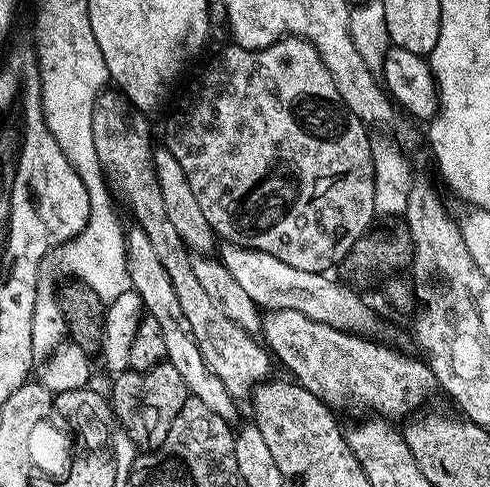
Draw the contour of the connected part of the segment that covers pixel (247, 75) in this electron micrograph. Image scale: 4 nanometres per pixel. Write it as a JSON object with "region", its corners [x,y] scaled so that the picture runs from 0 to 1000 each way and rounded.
{"region":[[[580,76],[561,92],[537,101],[496,101],[471,90],[469,101],[437,117],[412,142],[412,152],[380,183],[380,193],[363,207],[347,251],[339,257],[339,290],[335,302],[359,318],[359,335],[376,349],[384,366],[384,384],[392,384],[392,400],[400,400],[400,417],[408,417],[408,433],[416,433],[416,450],[424,450],[431,470],[455,497],[469,497],[494,509],[547,517],[578,540],[594,542],[612,556],[663,563],[680,544],[712,530],[722,515],[722,501],[745,478],[753,478],[767,454],[763,433],[763,310],[759,281],[753,281],[751,259],[702,211],[669,138],[661,138],[661,121],[645,105],[633,84],[616,76]]]}

